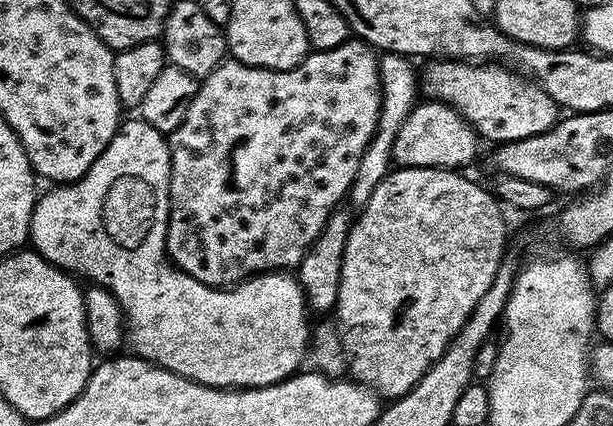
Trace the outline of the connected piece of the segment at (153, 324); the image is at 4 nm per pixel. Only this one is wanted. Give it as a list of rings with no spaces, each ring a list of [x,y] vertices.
[[[132,116],[120,125],[119,131],[109,140],[105,152],[93,160],[93,164],[76,182],[56,185],[48,194],[40,193],[35,200],[33,216],[31,217],[30,245],[45,260],[52,262],[61,270],[70,272],[80,279],[88,278],[88,283],[104,286],[111,295],[121,304],[126,325],[139,337],[139,342],[144,346],[141,350],[142,357],[148,362],[154,362],[156,366],[164,366],[174,374],[185,376],[194,382],[200,382],[206,386],[221,386],[224,388],[246,388],[248,386],[268,386],[274,382],[280,382],[291,377],[300,369],[299,366],[309,354],[309,326],[307,330],[307,314],[309,307],[307,297],[303,294],[303,288],[299,285],[298,277],[287,272],[272,272],[270,274],[254,274],[252,278],[246,278],[244,282],[236,282],[233,286],[216,288],[206,286],[193,276],[189,276],[184,270],[176,268],[167,257],[167,221],[169,220],[169,180],[171,179],[171,157],[169,156],[169,144],[167,135],[157,132],[153,124],[149,124],[143,118]]]

